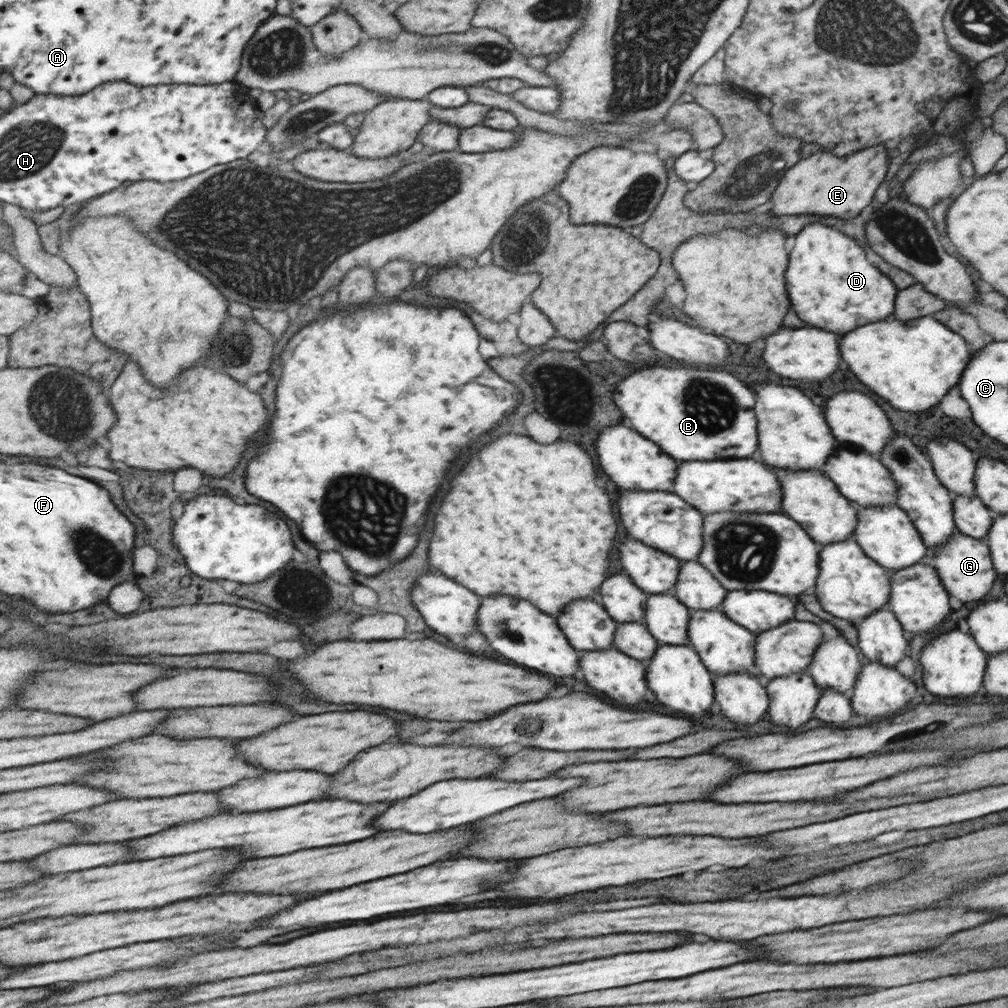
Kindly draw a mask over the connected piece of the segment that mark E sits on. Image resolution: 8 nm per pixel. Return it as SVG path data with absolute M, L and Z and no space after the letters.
M883 144L865 148L851 155L840 157L834 152L820 150L810 157L800 160L790 170L782 176L776 186L771 201L774 202L770 213L773 216L784 216L785 214L818 214L820 216L835 216L836 218L854 218L866 208L884 180L884 174L888 172L888 156L886 156L886 147Z

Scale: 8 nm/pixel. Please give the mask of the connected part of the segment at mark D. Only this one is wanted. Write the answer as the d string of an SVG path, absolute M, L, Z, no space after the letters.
M810 224L796 238L798 240L792 250L792 268L788 268L788 292L792 292L792 310L800 320L812 324L814 328L828 328L828 332L846 334L858 326L893 317L899 290L877 266L872 266L866 260L866 254L856 240L840 232L834 225L824 224Z

